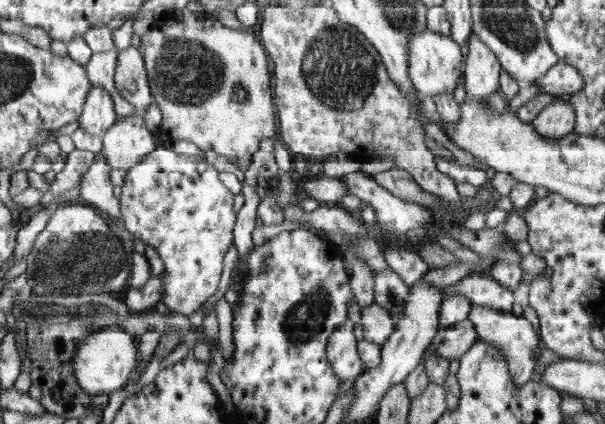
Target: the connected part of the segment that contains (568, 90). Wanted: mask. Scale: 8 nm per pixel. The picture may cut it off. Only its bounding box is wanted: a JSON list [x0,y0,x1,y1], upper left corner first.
[531,61,583,97]

